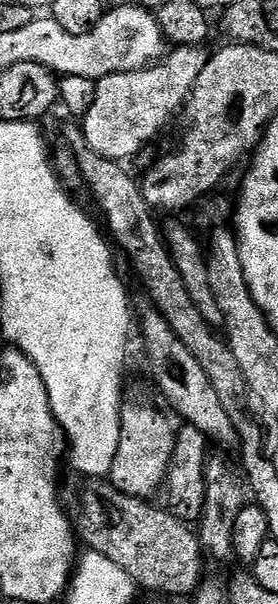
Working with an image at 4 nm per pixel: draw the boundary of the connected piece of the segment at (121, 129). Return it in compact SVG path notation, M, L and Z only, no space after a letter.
M176 46L166 57L145 70L121 72L98 79L93 104L89 104L89 112L81 119L81 129L89 148L93 148L97 156L105 156L120 164L126 163L126 158L141 153L166 128L167 121L184 109L192 88L197 84L197 78L205 69L209 57L208 51L205 51L203 46Z

